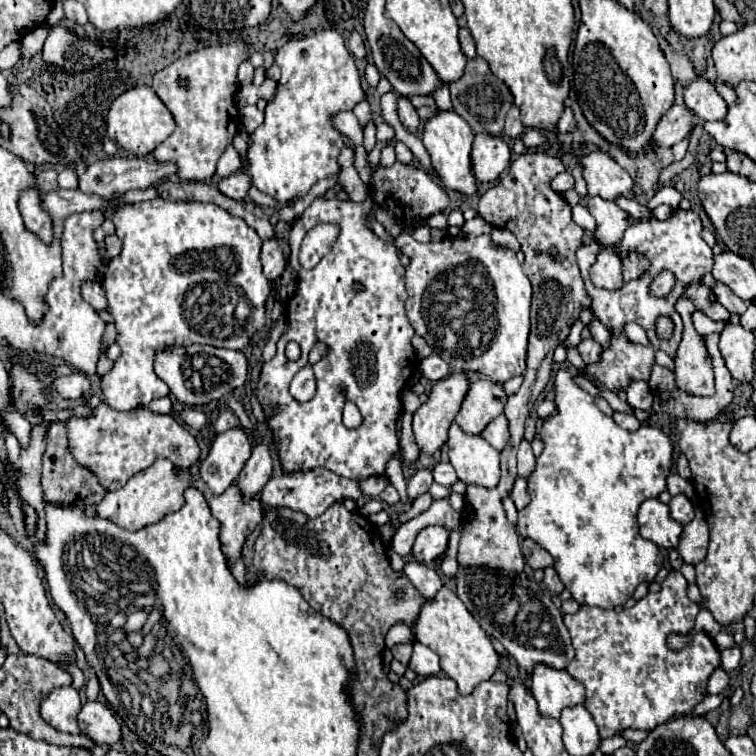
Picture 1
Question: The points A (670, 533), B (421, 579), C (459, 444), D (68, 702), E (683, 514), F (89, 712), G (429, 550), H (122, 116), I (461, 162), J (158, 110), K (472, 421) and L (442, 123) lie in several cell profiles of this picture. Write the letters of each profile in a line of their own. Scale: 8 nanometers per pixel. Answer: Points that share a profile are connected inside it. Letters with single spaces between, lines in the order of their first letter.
A
B
C
D
E
F
G
H J
I L
K

